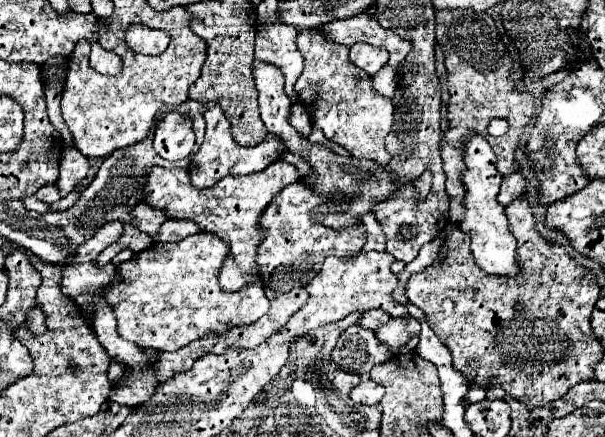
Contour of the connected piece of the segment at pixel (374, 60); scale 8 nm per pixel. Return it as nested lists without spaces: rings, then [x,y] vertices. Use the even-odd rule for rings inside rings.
[[[353,44],[351,52],[349,52],[349,60],[355,66],[363,68],[369,76],[377,74],[387,64],[387,58],[389,58],[389,54],[385,50],[369,46],[369,44]]]

